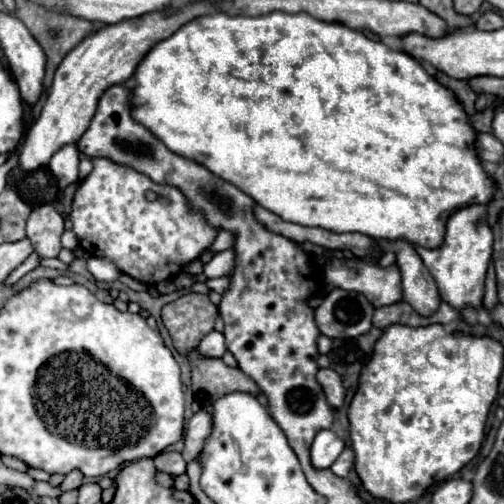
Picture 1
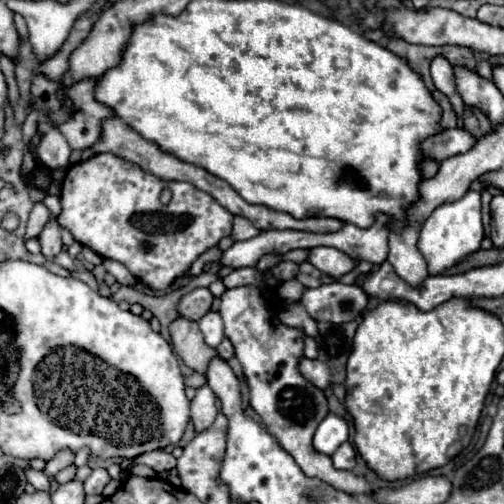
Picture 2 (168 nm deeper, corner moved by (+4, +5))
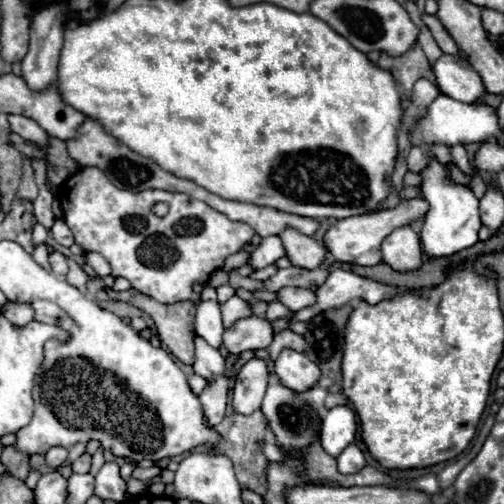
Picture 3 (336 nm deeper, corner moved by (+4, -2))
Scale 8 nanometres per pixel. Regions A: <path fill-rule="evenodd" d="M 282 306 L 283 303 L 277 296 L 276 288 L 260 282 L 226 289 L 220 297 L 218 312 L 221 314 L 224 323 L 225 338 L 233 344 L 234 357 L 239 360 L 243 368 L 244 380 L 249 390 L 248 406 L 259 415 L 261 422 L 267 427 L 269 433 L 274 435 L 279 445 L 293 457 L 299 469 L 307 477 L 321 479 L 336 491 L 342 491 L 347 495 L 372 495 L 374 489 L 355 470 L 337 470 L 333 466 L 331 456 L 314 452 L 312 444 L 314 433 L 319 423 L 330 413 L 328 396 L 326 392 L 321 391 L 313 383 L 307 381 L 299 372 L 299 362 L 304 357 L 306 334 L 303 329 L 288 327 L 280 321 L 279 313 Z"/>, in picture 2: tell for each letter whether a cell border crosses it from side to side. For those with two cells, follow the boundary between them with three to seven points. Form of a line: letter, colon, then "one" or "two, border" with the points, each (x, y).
A: one

